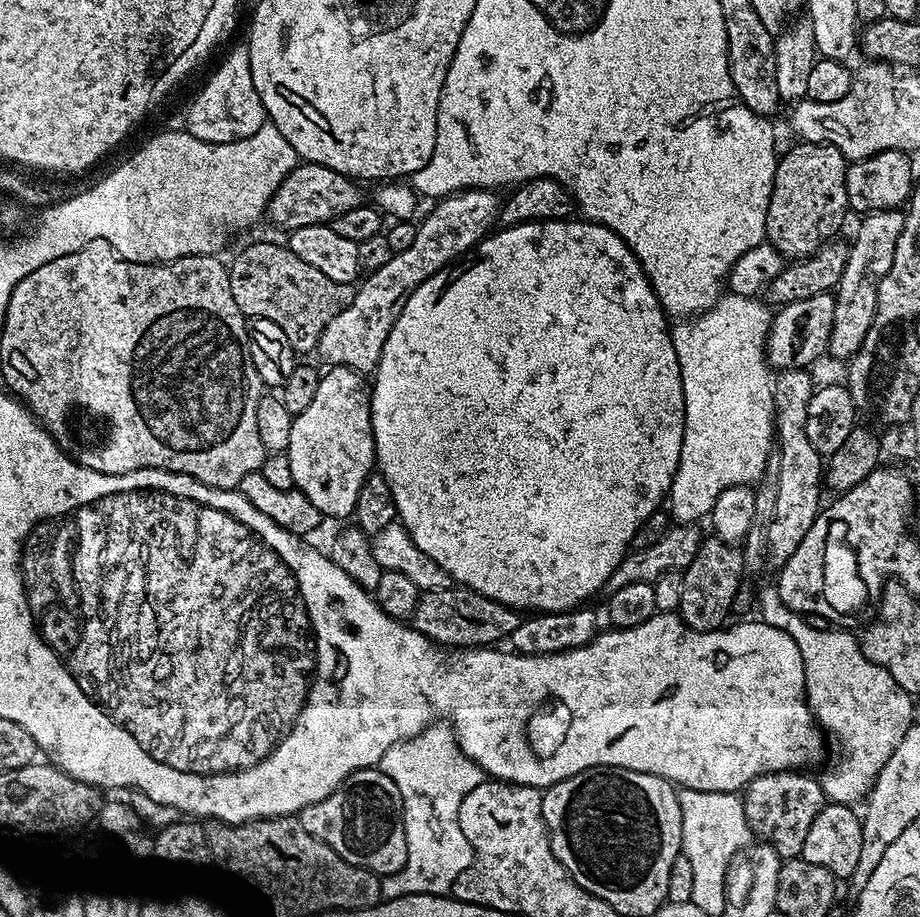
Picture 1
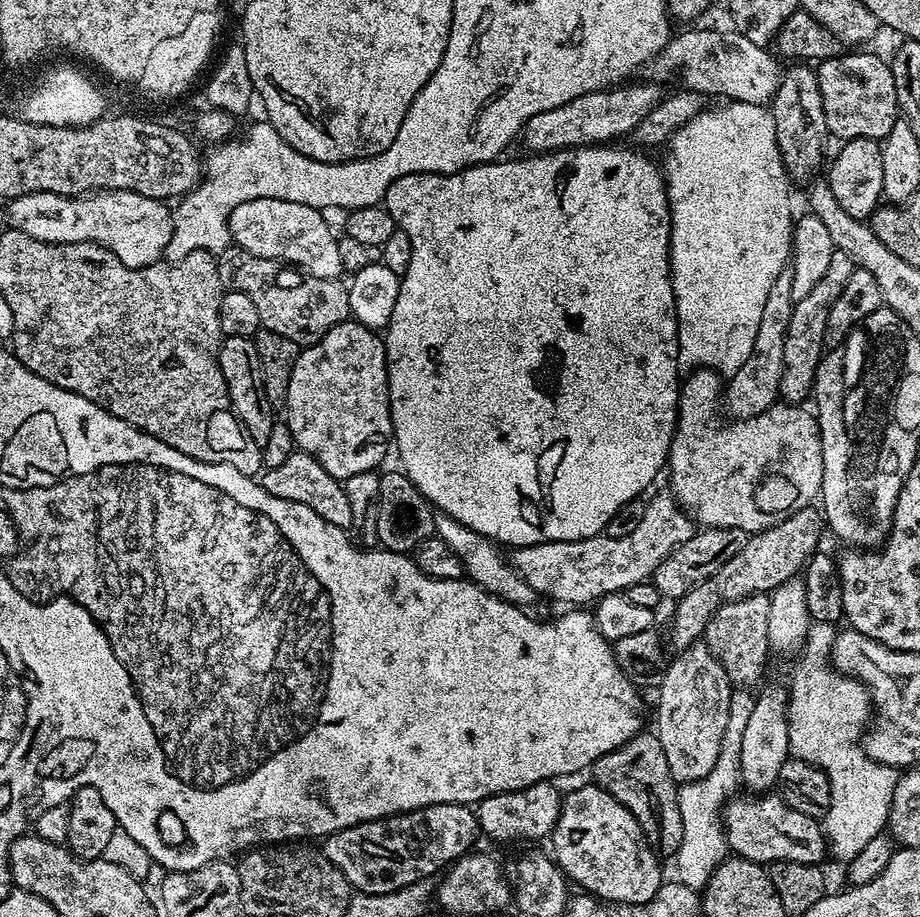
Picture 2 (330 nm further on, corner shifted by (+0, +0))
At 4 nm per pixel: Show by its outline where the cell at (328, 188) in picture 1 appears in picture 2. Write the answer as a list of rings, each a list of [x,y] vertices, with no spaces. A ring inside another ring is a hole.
[[[585,146],[585,147],[583,147],[583,148],[563,148],[563,150],[562,150],[562,151],[560,151],[560,152],[546,152],[546,153],[543,153],[543,154],[528,154],[528,155],[525,155],[525,157],[526,157],[526,158],[525,158],[525,160],[508,160],[508,159],[509,159],[509,158],[500,158],[500,159],[497,159],[497,160],[496,160],[496,161],[495,161],[495,162],[493,162],[493,163],[490,163],[490,164],[479,164],[479,165],[478,165],[478,166],[474,166],[474,167],[473,167],[473,168],[468,168],[468,169],[467,169],[467,170],[466,170],[466,171],[465,171],[465,172],[451,172],[451,174],[449,174],[449,175],[448,175],[448,176],[439,176],[439,175],[438,175],[438,174],[434,174],[434,173],[433,173],[433,172],[411,172],[411,173],[410,173],[410,174],[406,174],[406,175],[405,175],[405,176],[403,176],[403,177],[402,177],[402,178],[398,178],[398,179],[397,179],[397,180],[395,180],[395,181],[394,181],[394,182],[390,182],[390,186],[389,186],[389,187],[388,187],[388,189],[387,189],[387,190],[386,190],[386,194],[385,194],[385,195],[384,195],[384,198],[383,198],[383,201],[382,201],[382,207],[383,207],[383,208],[384,208],[384,209],[385,209],[385,210],[387,210],[387,212],[389,212],[389,213],[390,213],[390,215],[391,215],[391,216],[392,216],[392,217],[393,217],[393,218],[394,218],[394,222],[395,222],[395,223],[396,223],[396,226],[397,226],[397,229],[399,229],[399,231],[402,231],[402,232],[404,232],[404,233],[406,233],[406,235],[408,235],[408,237],[409,237],[409,238],[410,238],[410,246],[411,246],[411,247],[412,247],[412,267],[411,267],[411,268],[407,268],[407,269],[406,269],[406,270],[405,270],[405,271],[404,271],[404,275],[403,275],[403,277],[402,277],[402,278],[403,278],[403,280],[402,280],[402,283],[401,283],[401,286],[400,286],[400,289],[399,289],[399,290],[398,290],[398,298],[397,298],[397,299],[396,299],[396,301],[395,301],[395,302],[394,302],[394,310],[393,310],[393,311],[392,311],[392,313],[391,313],[391,314],[390,314],[390,322],[389,322],[389,323],[388,323],[388,326],[387,326],[387,329],[386,329],[386,331],[385,331],[385,332],[384,332],[384,333],[383,333],[383,336],[382,336],[382,339],[383,339],[383,342],[384,342],[384,356],[385,356],[385,358],[387,358],[387,359],[388,359],[388,414],[389,414],[389,416],[391,416],[391,417],[392,417],[392,419],[393,419],[393,421],[394,421],[394,452],[397,452],[397,454],[398,454],[398,455],[400,455],[400,456],[401,456],[401,458],[402,458],[402,459],[404,459],[404,465],[402,465],[402,471],[403,471],[403,473],[404,473],[404,475],[405,475],[405,476],[411,476],[411,478],[412,478],[412,481],[413,481],[413,482],[414,482],[414,486],[415,486],[415,487],[416,487],[416,489],[417,489],[417,490],[419,490],[419,491],[420,491],[420,493],[422,493],[422,495],[423,495],[423,496],[425,496],[425,498],[426,498],[426,499],[428,499],[428,502],[429,502],[429,504],[431,504],[431,505],[432,505],[432,507],[433,507],[433,509],[435,509],[435,511],[436,511],[436,512],[437,512],[437,513],[440,513],[440,514],[443,514],[443,515],[445,515],[445,516],[449,516],[449,517],[450,517],[450,518],[454,518],[454,519],[455,519],[455,520],[457,520],[457,521],[458,521],[458,522],[462,522],[462,526],[470,526],[470,530],[474,530],[474,531],[475,531],[475,532],[477,532],[477,533],[478,533],[478,534],[482,534],[482,535],[483,535],[483,536],[485,536],[485,537],[486,537],[486,538],[490,538],[490,539],[491,539],[491,540],[494,540],[494,541],[496,541],[496,543],[497,543],[497,544],[499,544],[499,545],[501,545],[501,546],[511,546],[511,547],[512,547],[512,548],[525,548],[525,547],[526,547],[526,546],[530,546],[530,545],[531,545],[531,544],[541,544],[541,543],[542,543],[542,542],[562,542],[562,541],[563,541],[563,540],[585,540],[585,539],[586,539],[586,538],[590,538],[590,537],[591,537],[591,536],[599,536],[599,535],[601,535],[601,533],[603,533],[603,530],[604,530],[604,528],[605,528],[605,526],[607,526],[607,524],[608,524],[608,523],[609,523],[609,522],[610,522],[610,518],[614,518],[614,514],[618,514],[618,510],[622,510],[622,506],[626,506],[626,502],[630,502],[630,501],[631,501],[631,500],[634,500],[634,499],[637,499],[637,496],[638,496],[638,494],[640,494],[640,491],[642,491],[642,490],[643,490],[643,488],[644,488],[644,484],[652,484],[652,483],[654,483],[654,482],[655,482],[655,480],[656,480],[656,475],[658,475],[658,474],[659,474],[659,472],[660,472],[660,471],[661,471],[661,472],[662,472],[662,473],[663,473],[663,472],[664,472],[664,471],[665,471],[665,468],[666,468],[666,465],[667,465],[667,462],[668,462],[668,451],[669,451],[669,450],[670,450],[670,446],[671,446],[671,445],[672,445],[672,439],[673,439],[673,438],[674,438],[674,434],[675,434],[675,433],[676,433],[676,413],[677,413],[677,412],[679,412],[679,410],[680,410],[680,389],[681,389],[681,387],[682,387],[682,375],[681,375],[681,376],[680,376],[680,371],[682,371],[682,365],[681,365],[681,362],[680,362],[680,343],[679,343],[679,342],[678,342],[678,322],[677,322],[677,321],[676,321],[676,303],[675,303],[675,302],[674,302],[674,290],[673,290],[673,289],[672,289],[672,270],[671,270],[671,268],[669,268],[669,266],[668,266],[668,238],[669,238],[669,235],[670,235],[670,229],[671,229],[671,226],[672,226],[672,220],[671,220],[671,217],[670,217],[670,213],[669,213],[669,210],[668,210],[668,193],[667,193],[667,192],[665,192],[665,191],[664,191],[664,178],[663,178],[663,175],[662,175],[662,172],[661,172],[661,169],[660,169],[660,168],[659,168],[659,167],[657,167],[657,165],[656,165],[656,168],[655,168],[655,166],[654,166],[654,165],[652,165],[652,160],[651,160],[651,158],[650,158],[650,157],[648,157],[648,156],[643,156],[643,154],[642,154],[642,153],[640,153],[640,152],[635,152],[635,150],[634,150],[634,149],[632,149],[632,148],[628,148],[628,149],[624,149],[624,148],[612,148],[612,147],[616,147],[616,146]]]

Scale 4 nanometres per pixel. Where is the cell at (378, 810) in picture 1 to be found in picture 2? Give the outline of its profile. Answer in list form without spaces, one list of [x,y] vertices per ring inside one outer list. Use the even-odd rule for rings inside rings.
[[[431,804],[332,832],[323,837],[322,851],[356,892],[377,896],[435,877],[435,872],[443,873],[475,845],[472,843],[480,835],[477,813],[469,805]]]

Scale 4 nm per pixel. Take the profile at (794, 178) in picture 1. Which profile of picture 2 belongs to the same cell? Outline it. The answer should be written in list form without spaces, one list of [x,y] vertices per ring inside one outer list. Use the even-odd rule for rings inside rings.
[[[804,62],[793,63],[793,68],[783,73],[780,85],[770,102],[770,115],[774,118],[774,134],[778,142],[784,171],[793,181],[815,177],[825,163],[824,143],[830,140],[826,126],[826,110],[822,110],[822,94],[818,90],[815,67]]]

